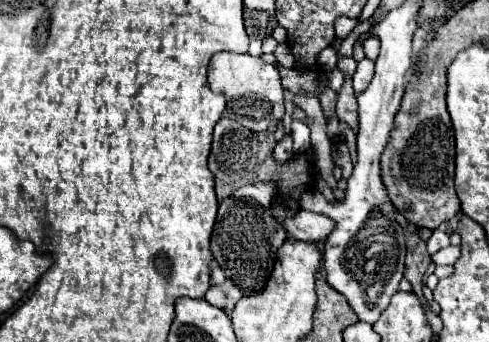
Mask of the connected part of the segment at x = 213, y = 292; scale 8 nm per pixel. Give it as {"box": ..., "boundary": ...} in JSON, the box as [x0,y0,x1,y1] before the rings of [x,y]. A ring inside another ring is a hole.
{"box":[204,279,242,309],"boundary":[[[226,279],[226,283],[224,285],[212,285],[208,291],[206,291],[206,295],[204,295],[204,299],[208,301],[208,303],[212,303],[212,305],[216,305],[216,307],[220,307],[220,309],[234,309],[234,305],[240,301],[240,297],[242,297],[242,293],[240,293],[240,289],[238,287],[234,287],[228,279]]]}

